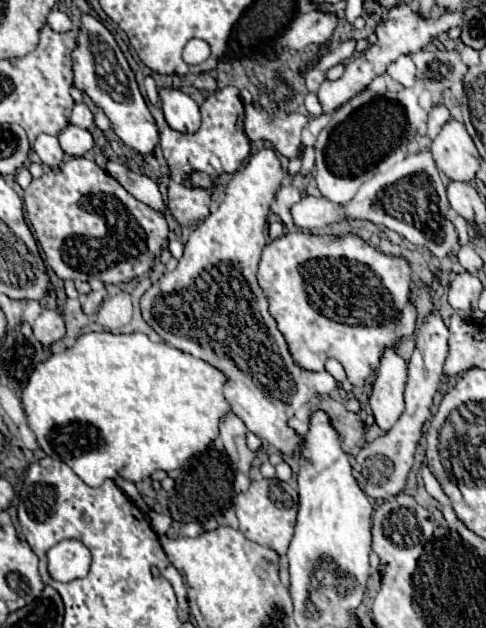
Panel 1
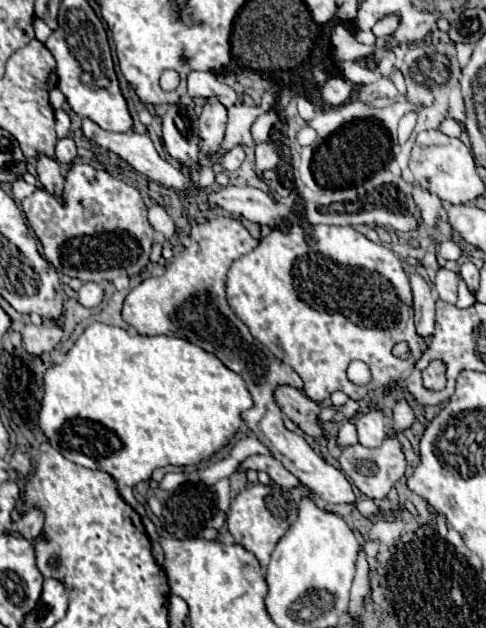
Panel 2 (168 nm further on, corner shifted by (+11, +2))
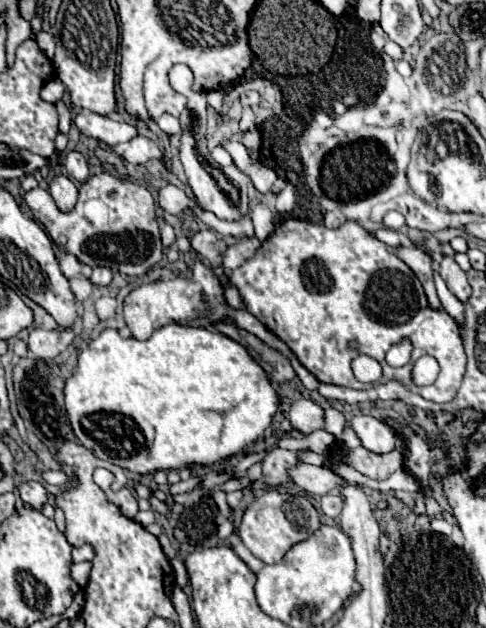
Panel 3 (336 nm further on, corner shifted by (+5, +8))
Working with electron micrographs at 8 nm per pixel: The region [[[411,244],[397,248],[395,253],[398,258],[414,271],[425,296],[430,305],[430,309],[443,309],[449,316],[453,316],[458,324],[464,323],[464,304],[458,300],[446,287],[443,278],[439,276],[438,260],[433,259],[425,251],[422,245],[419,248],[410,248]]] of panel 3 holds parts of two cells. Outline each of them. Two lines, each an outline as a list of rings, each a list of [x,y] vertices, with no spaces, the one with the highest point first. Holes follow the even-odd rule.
[[[408,243],[405,246],[397,248],[395,253],[398,255],[398,258],[401,258],[414,271],[414,275],[417,276],[424,289],[430,309],[441,309],[440,299],[438,298],[433,279],[433,267],[431,267],[433,258],[429,256],[422,245],[418,245],[419,248],[410,247],[411,244]]]
[[[433,259],[431,261],[431,267],[433,267],[433,279],[443,311],[448,313],[449,316],[453,316],[453,318],[455,319],[455,321],[457,321],[458,324],[463,324],[464,323],[463,301],[458,300],[458,298],[456,298],[456,296],[454,296],[454,294],[452,294],[452,292],[448,290],[443,278],[439,276],[438,260]]]

